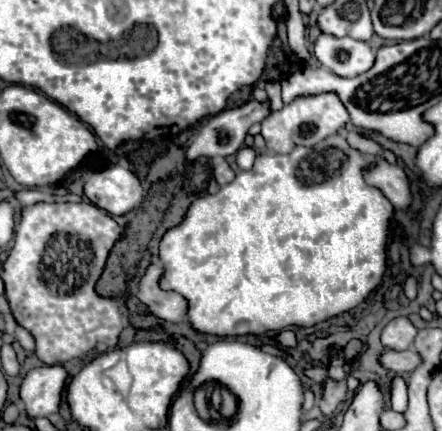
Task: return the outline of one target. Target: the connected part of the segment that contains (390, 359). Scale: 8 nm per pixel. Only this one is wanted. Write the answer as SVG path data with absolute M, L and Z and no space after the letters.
M384 350L378 356L380 366L384 366L392 374L400 372L412 372L420 366L420 356L414 350L404 350L404 352L394 352L394 350Z

